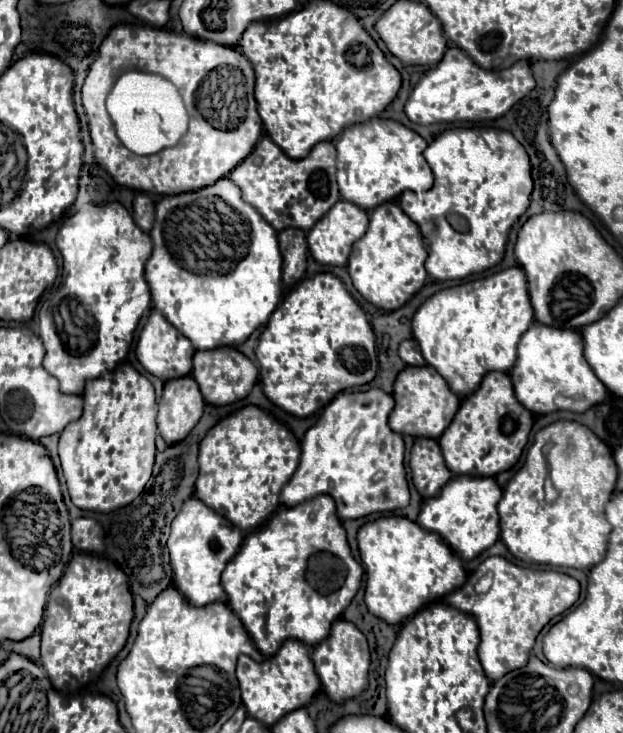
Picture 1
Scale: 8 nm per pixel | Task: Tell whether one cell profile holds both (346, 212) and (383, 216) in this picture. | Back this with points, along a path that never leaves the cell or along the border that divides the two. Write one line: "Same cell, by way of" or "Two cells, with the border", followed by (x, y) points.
Two cells, with the border (346, 266), (353, 244), (360, 240), (364, 233), (367, 232), (369, 212)

